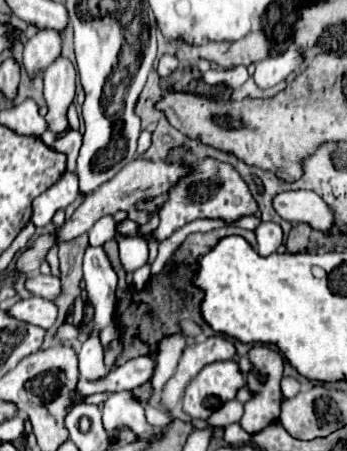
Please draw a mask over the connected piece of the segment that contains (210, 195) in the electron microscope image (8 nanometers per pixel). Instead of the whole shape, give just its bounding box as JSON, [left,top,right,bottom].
[155,146,257,240]

